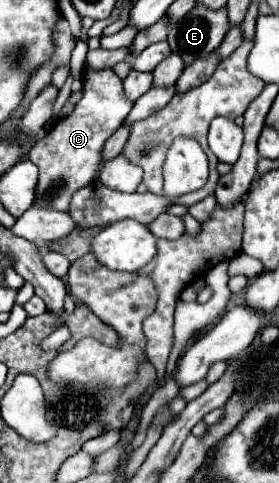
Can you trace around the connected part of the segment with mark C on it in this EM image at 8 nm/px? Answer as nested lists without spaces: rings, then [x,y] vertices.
[[[84,63],[84,79],[82,79],[82,99],[76,103],[74,111],[56,121],[50,133],[36,141],[28,159],[38,165],[38,207],[54,207],[58,211],[68,211],[70,197],[78,187],[86,187],[98,179],[100,163],[102,163],[102,147],[106,139],[118,129],[132,109],[132,101],[124,95],[124,87],[120,77],[112,69],[88,69]]]

